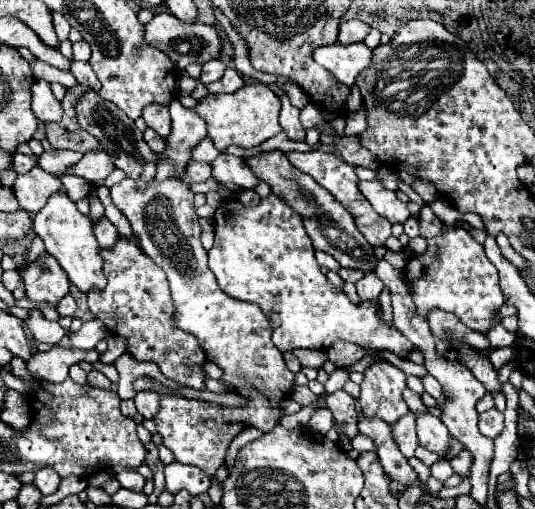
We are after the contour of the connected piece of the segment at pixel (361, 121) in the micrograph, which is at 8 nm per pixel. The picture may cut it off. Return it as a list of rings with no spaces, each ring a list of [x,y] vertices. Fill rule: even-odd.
[[[361,105],[361,109],[355,113],[348,114],[344,135],[359,135],[367,128],[367,109]]]

